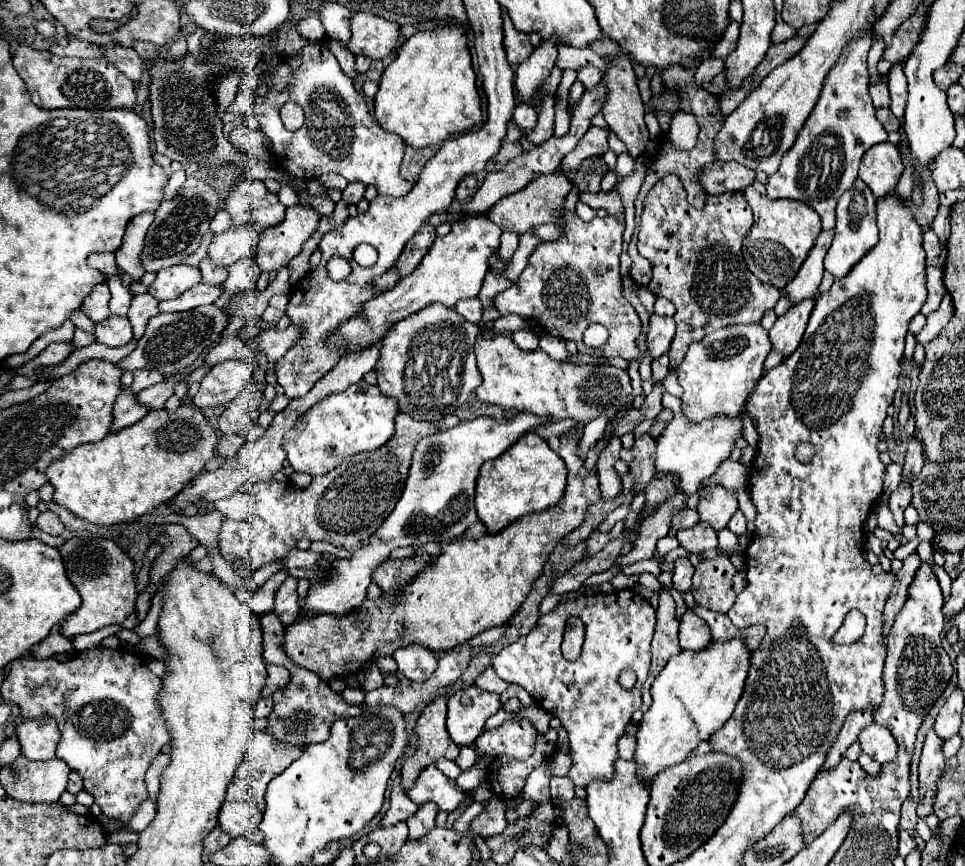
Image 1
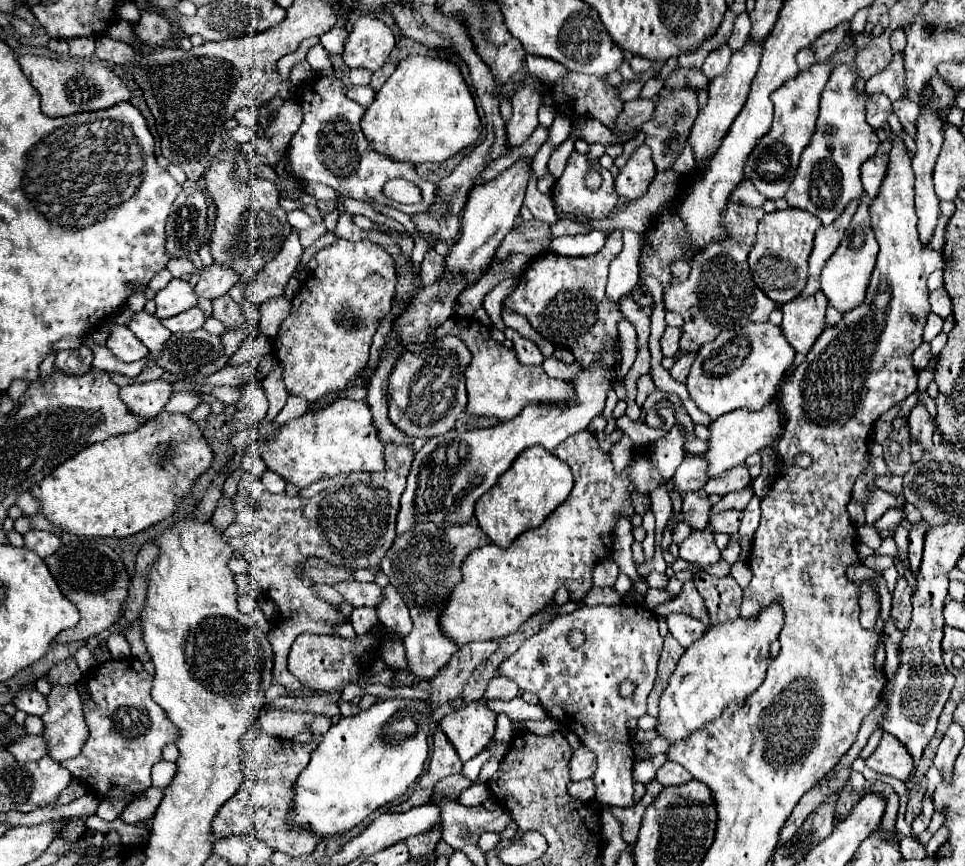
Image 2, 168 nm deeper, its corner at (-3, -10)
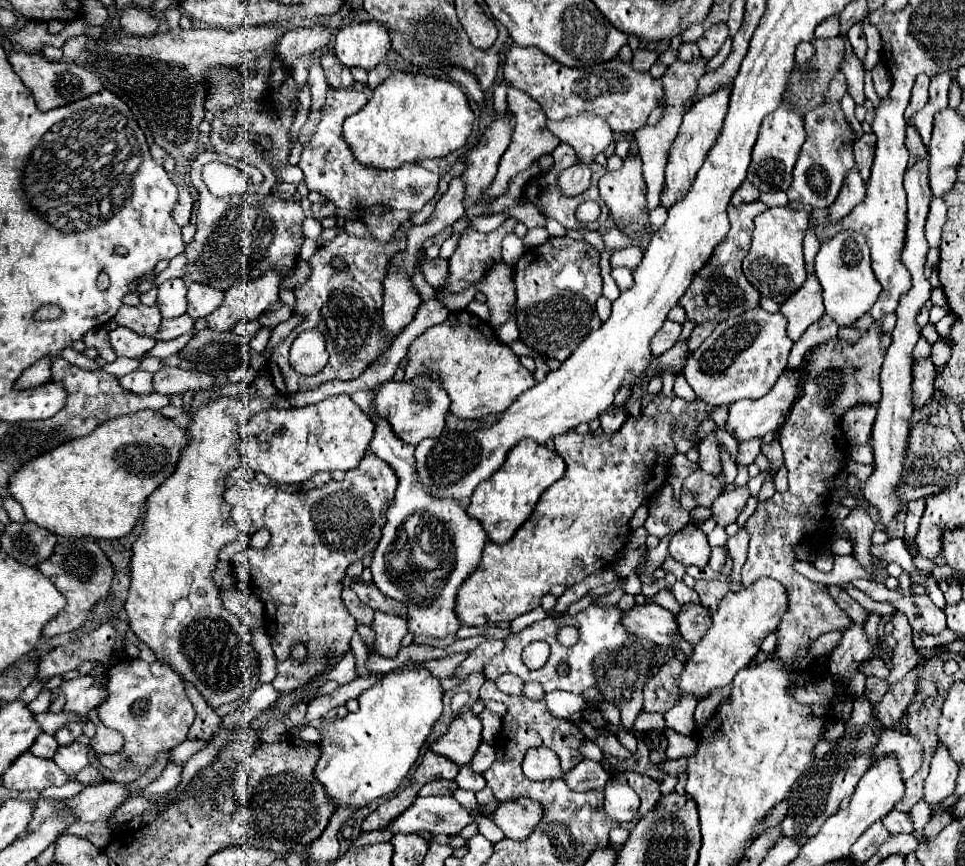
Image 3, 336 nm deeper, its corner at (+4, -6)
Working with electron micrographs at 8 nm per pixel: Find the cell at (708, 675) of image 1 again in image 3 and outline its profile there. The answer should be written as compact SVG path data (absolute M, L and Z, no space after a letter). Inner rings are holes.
M761 577L751 585L741 585L733 589L719 605L717 613L713 615L713 625L705 633L705 637L693 647L693 655L689 657L681 677L679 687L681 693L691 693L697 699L703 699L713 689L721 689L723 685L731 683L735 673L751 663L757 655L761 641L773 633L787 611L787 587L775 579Z

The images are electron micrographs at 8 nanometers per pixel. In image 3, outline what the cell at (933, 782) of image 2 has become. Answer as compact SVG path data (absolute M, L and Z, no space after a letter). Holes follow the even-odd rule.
M921 799L911 811L909 811L909 815L911 815L911 819L913 819L913 829L915 831L919 831L921 827L925 827L927 825L927 821L929 821L929 815L931 815L931 809L927 807L927 803Z

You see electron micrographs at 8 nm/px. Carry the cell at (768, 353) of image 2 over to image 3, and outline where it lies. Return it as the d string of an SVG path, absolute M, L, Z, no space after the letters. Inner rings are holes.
M755 307L739 317L721 321L701 347L689 355L685 377L697 399L711 407L731 405L737 399L759 399L771 391L785 371L791 347L793 341L787 337L787 319L783 319L783 313L767 313Z

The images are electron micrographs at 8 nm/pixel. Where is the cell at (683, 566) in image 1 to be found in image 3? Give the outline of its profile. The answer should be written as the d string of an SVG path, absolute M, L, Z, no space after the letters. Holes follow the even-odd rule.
M689 603L683 605L683 611L677 615L677 623L681 635L691 645L695 645L695 641L699 641L699 637L703 637L703 633L707 633L707 629L711 627L711 615L709 611L705 611L705 607Z

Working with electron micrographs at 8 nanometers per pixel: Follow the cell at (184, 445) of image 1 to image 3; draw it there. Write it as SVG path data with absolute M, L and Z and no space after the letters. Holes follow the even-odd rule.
M139 411L127 417L105 421L87 437L71 439L35 461L27 461L19 473L11 475L9 491L15 501L21 503L25 517L55 535L65 537L95 537L95 539L119 539L131 533L137 525L147 497L175 471L177 459L185 445L185 433L161 413Z

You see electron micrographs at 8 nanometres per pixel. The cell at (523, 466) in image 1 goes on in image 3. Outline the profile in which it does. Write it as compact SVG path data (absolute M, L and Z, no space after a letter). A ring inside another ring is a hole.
M523 439L509 451L501 469L495 471L487 481L483 481L475 489L475 493L471 495L471 503L467 507L467 515L475 517L483 525L487 537L493 543L507 543L533 513L543 491L551 487L555 481L559 481L563 475L565 461L559 457L557 451L547 449L541 443L535 443L533 439Z

